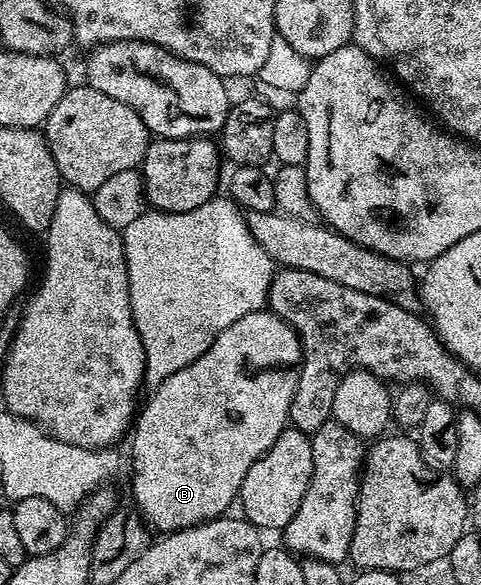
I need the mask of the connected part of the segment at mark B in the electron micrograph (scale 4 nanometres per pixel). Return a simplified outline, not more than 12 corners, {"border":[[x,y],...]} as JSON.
{"border":[[241,316],[150,391],[131,494],[152,531],[224,517],[288,429],[303,349]]}

